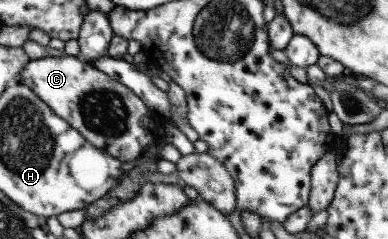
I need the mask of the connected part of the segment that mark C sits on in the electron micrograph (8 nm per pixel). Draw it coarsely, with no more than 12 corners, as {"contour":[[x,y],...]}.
{"contour":[[81,57],[29,60],[16,81],[123,163],[151,137],[141,97]]}

